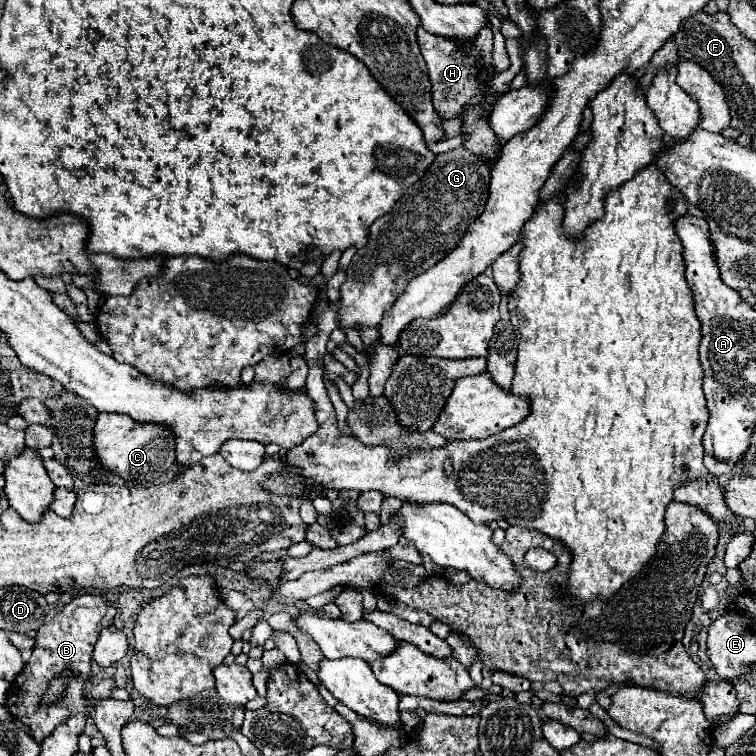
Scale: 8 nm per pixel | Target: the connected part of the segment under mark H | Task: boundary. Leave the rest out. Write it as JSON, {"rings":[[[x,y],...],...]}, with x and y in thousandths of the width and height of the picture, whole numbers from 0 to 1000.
{"rings":[[[644,16],[644,32],[634,40],[634,45],[628,50],[597,53],[597,50],[567,45],[560,34],[554,34],[552,53],[557,61],[560,77],[565,82],[567,108],[570,108],[570,132],[573,132],[573,140],[578,143],[578,151],[583,153],[583,159],[597,159],[597,156],[612,153],[615,143],[631,138],[639,127],[639,119],[631,108],[631,98],[636,95],[639,87],[644,93],[652,90],[652,79],[649,79],[652,34],[649,34],[647,16]]]}

